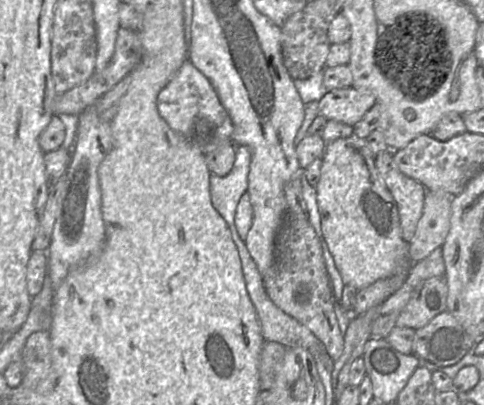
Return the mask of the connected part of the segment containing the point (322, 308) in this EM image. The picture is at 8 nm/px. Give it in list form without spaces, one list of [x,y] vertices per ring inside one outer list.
[[[287,212],[275,237],[275,261],[262,277],[270,300],[284,313],[306,326],[325,346],[336,361],[343,353],[342,335],[335,313],[335,299],[326,269],[322,245],[307,214]]]

